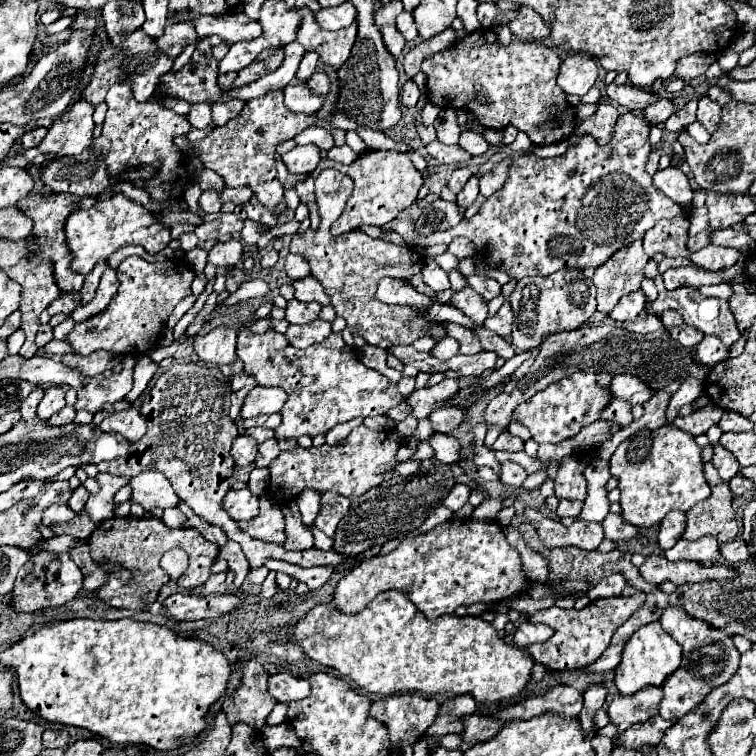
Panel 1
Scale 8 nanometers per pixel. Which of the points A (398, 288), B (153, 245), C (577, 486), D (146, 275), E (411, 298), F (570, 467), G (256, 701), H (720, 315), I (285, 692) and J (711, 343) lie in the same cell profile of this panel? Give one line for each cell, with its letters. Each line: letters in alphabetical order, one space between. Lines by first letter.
A E
B
C F
D
G
H
I
J

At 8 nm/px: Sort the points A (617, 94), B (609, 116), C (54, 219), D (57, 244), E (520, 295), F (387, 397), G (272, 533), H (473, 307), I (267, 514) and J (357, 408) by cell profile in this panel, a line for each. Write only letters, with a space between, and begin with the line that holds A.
A
B
C D
E
F J
G I
H

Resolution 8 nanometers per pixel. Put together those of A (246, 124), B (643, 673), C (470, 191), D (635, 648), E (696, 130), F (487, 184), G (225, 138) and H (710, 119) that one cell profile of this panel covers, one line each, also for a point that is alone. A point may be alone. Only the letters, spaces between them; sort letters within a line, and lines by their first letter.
A G
B D
C
E
F
H

